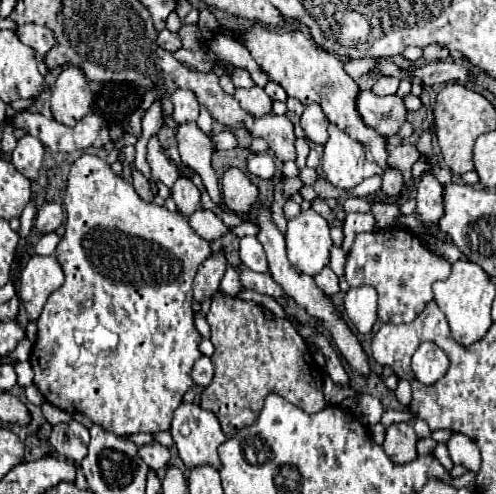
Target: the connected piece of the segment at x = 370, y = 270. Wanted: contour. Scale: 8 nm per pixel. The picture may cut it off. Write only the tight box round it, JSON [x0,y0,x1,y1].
[346,229,450,323]

